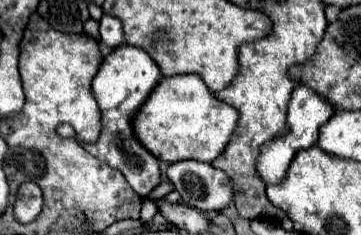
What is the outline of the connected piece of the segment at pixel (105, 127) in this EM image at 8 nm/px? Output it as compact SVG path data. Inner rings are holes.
M122 43L118 49L112 49L112 53L108 53L102 59L100 69L92 81L92 93L102 111L102 131L98 141L90 145L88 151L94 157L106 161L110 167L120 169L126 181L130 183L130 187L140 197L150 195L150 191L160 185L160 169L158 169L160 161L152 153L148 153L134 137L132 117L138 111L138 107L146 101L150 91L158 85L160 79L162 73L158 65L150 59L148 53L144 53L144 49Z

